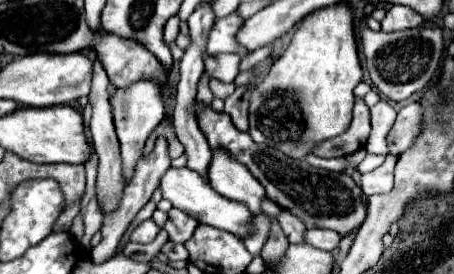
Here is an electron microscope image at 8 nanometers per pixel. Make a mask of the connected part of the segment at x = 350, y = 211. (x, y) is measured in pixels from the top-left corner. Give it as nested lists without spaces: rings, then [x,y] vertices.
[[[196,104],[196,118],[208,144],[212,148],[226,150],[232,158],[244,164],[266,188],[266,196],[280,208],[298,216],[306,228],[326,228],[338,232],[340,236],[348,236],[362,226],[362,220],[366,218],[366,196],[348,174],[320,170],[310,166],[306,160],[294,160],[276,148],[256,144],[248,132],[240,132],[232,124],[226,112],[218,114],[208,106]]]

